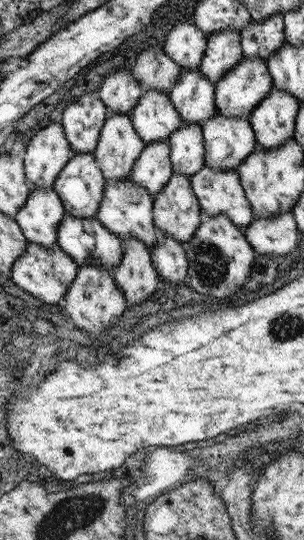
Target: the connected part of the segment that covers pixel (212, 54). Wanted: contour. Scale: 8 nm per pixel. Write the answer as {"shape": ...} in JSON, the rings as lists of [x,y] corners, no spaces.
{"shape":[[[224,28],[206,36],[206,52],[204,52],[200,70],[214,86],[240,60],[242,60],[242,44],[240,44],[238,30]]]}

